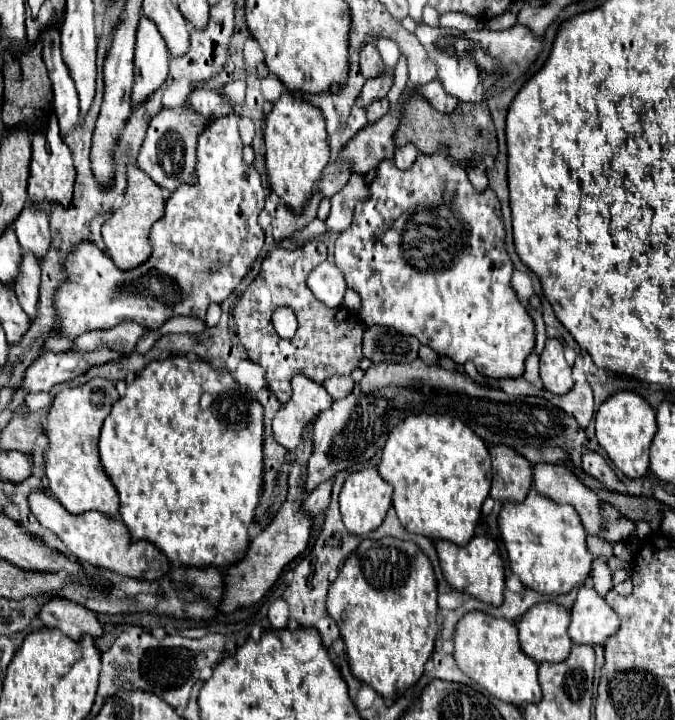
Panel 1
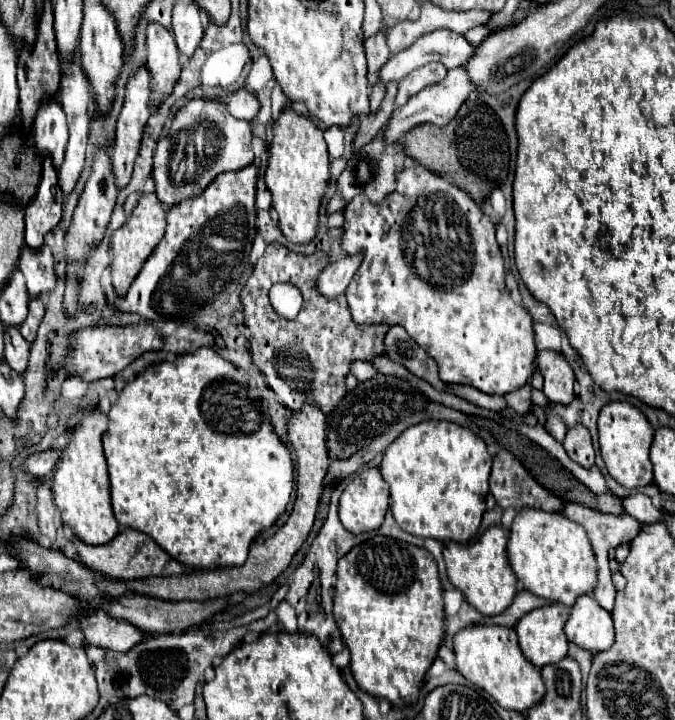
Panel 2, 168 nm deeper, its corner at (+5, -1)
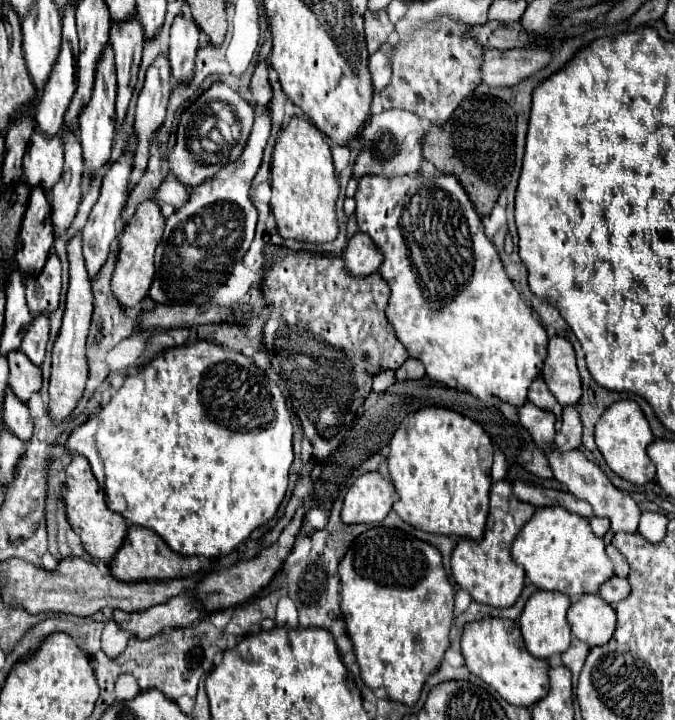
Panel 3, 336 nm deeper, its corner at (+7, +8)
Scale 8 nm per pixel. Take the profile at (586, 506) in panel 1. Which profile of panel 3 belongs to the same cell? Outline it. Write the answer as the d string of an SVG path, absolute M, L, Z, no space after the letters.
M610 577L610 581L606 581L604 585L600 585L598 595L612 607L618 605L618 601L622 601L624 597L628 597L628 583L616 583L616 577Z

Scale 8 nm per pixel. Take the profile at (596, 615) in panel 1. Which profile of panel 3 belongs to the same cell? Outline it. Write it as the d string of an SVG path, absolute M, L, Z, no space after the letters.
M594 593L582 595L578 601L574 601L566 619L572 635L590 647L604 645L616 629L614 609Z

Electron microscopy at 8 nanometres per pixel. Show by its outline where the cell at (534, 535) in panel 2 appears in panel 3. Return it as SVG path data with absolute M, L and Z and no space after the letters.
M536 507L534 515L520 527L514 539L512 557L524 567L526 577L538 589L560 591L568 597L596 593L598 587L614 575L614 567L604 551L604 541L592 533L588 519L560 507Z

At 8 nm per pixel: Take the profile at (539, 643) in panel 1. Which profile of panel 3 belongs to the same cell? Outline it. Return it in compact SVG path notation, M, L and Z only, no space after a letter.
M536 591L532 593L532 597L526 601L524 611L518 619L526 649L532 657L536 659L550 659L552 655L564 653L564 649L568 649L570 645L570 627L566 623L566 611L570 607L570 599L564 593L556 593L556 591Z

